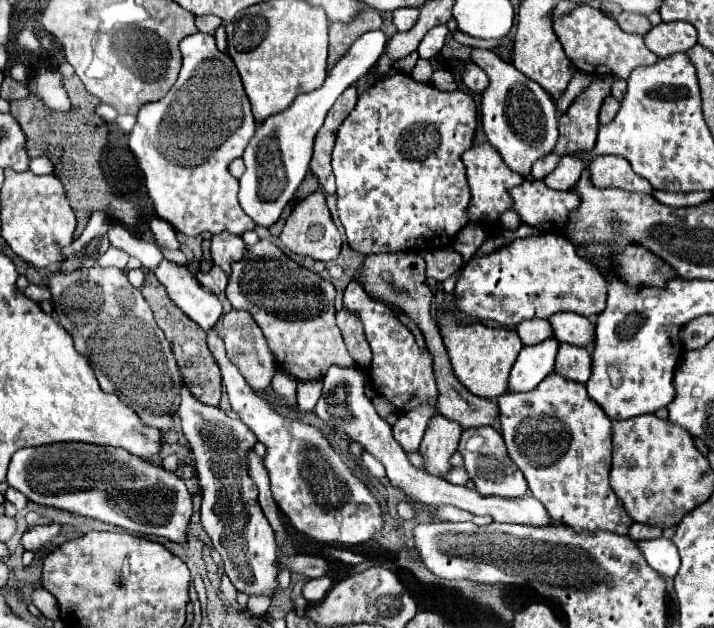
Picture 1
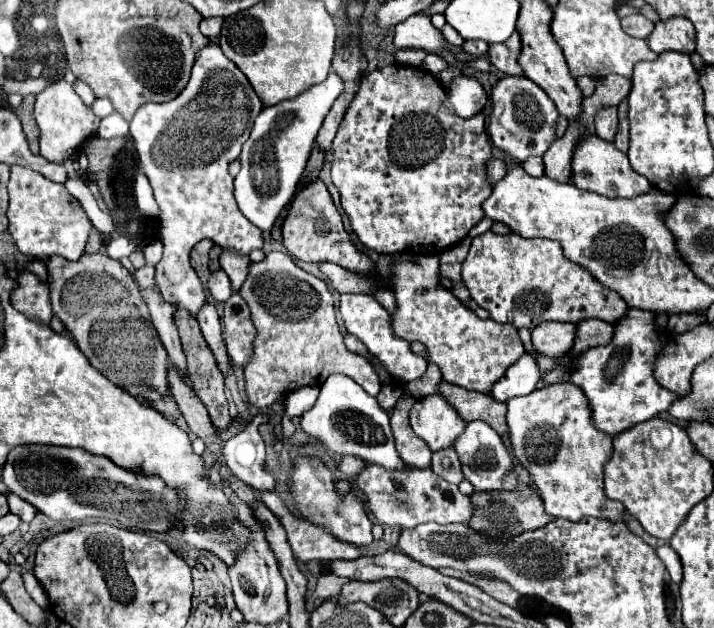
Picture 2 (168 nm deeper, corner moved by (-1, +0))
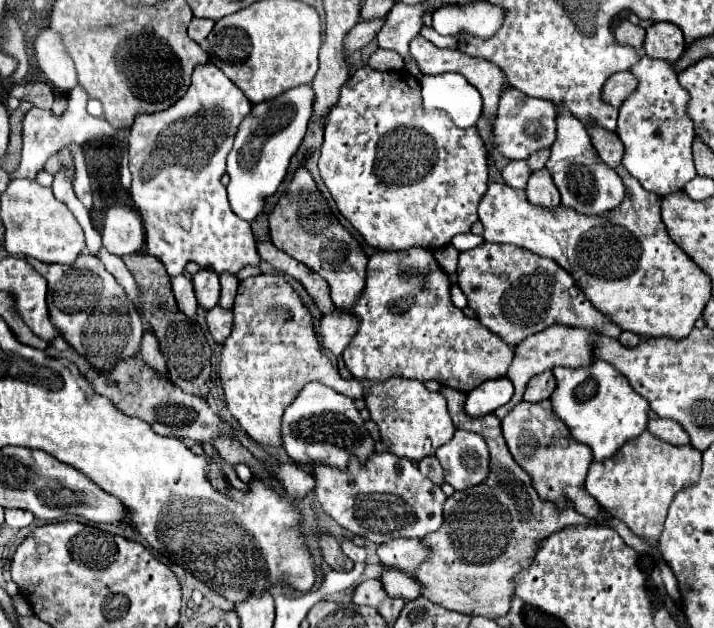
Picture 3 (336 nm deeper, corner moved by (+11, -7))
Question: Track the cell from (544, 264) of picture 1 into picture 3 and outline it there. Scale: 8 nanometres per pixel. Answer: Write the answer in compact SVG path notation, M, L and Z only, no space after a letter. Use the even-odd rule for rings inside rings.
M482 242L472 250L460 252L456 274L458 286L478 320L510 346L516 346L530 334L542 332L554 324L598 330L610 338L620 338L622 334L608 316L586 300L584 292L580 292L574 278L564 268L530 250L512 244Z

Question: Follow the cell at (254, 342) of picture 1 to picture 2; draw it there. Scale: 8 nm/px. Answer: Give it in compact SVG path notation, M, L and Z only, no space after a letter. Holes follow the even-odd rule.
M232 293L232 297L224 303L222 335L230 359L244 367L252 357L252 341L256 337L256 329L250 321L250 309L238 293Z

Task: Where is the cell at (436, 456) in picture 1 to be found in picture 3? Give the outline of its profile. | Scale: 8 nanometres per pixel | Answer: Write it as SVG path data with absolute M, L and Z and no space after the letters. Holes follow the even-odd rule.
M364 380L364 386L370 418L380 426L382 442L390 446L392 454L418 462L452 440L456 428L440 392L428 392L418 380L388 380L388 384L368 384Z

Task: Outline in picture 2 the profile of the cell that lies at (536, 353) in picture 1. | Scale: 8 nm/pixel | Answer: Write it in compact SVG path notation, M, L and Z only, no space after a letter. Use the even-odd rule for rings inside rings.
M524 353L520 357L520 361L516 361L492 387L490 397L496 401L508 401L512 397L520 397L520 395L528 395L536 389L536 383L540 379L540 369L536 365L536 359L528 353Z

